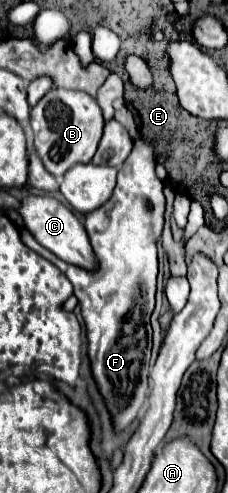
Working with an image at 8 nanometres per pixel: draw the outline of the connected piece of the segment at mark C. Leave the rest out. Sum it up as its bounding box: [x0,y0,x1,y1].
[18,196,98,272]

